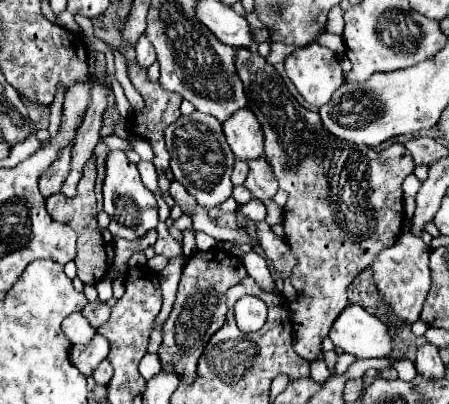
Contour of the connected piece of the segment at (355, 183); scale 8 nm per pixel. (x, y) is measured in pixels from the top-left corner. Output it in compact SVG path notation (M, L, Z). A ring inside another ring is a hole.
M238 48L236 70L244 82L248 104L262 124L264 158L280 188L288 192L286 242L298 258L290 282L300 294L300 300L290 304L296 324L292 348L306 362L322 360L322 340L340 310L348 306L346 288L382 248L392 246L402 234L402 180L414 172L414 162L402 144L376 150L340 142L328 134L320 116L296 102L274 66L258 52Z

